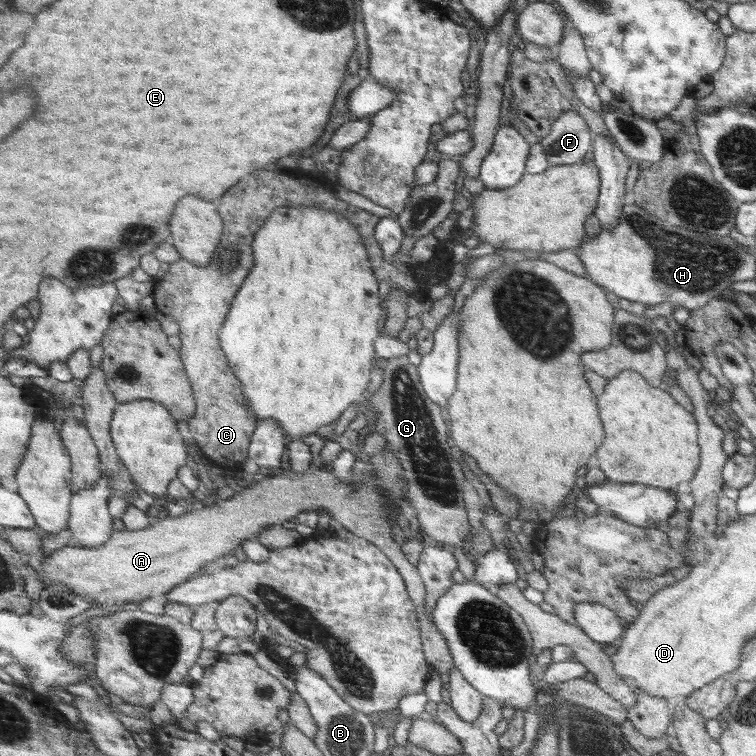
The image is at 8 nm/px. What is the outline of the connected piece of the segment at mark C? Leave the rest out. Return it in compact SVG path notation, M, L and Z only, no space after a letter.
M260 170L256 178L248 178L244 180L244 184L240 182L240 186L232 186L230 194L224 194L224 198L220 198L218 212L223 218L225 230L211 264L199 268L194 263L181 259L171 265L169 272L154 290L156 306L165 314L171 315L180 325L182 346L179 354L186 366L196 401L199 402L199 410L188 420L188 428L201 454L214 466L222 469L240 470L240 464L248 458L251 436L256 430L258 419L254 412L248 410L250 402L244 396L242 384L222 352L219 329L227 319L227 313L240 286L243 286L255 266L252 242L255 242L256 234L273 214L273 210L297 208L301 205L326 208L329 212L343 215L359 232L376 278L388 279L394 272L395 266L391 265L391 261L383 260L383 251L375 239L376 226L381 220L376 214L343 203L335 196L332 185L320 176L300 174L298 178L293 178L286 174Z

